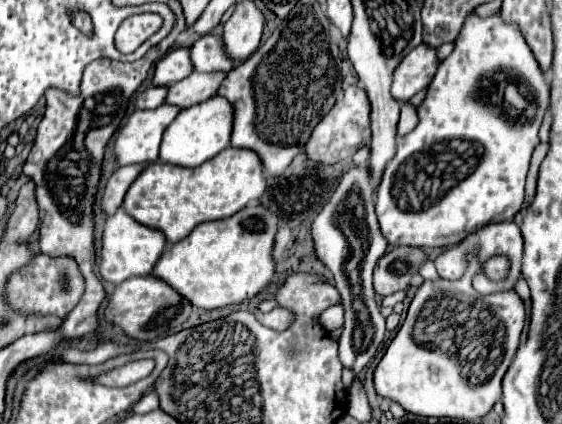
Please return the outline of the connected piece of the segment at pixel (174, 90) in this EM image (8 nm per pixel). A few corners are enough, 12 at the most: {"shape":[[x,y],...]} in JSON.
{"shape":[[193,72],[169,86],[165,104],[199,104],[217,92],[225,74]]}

